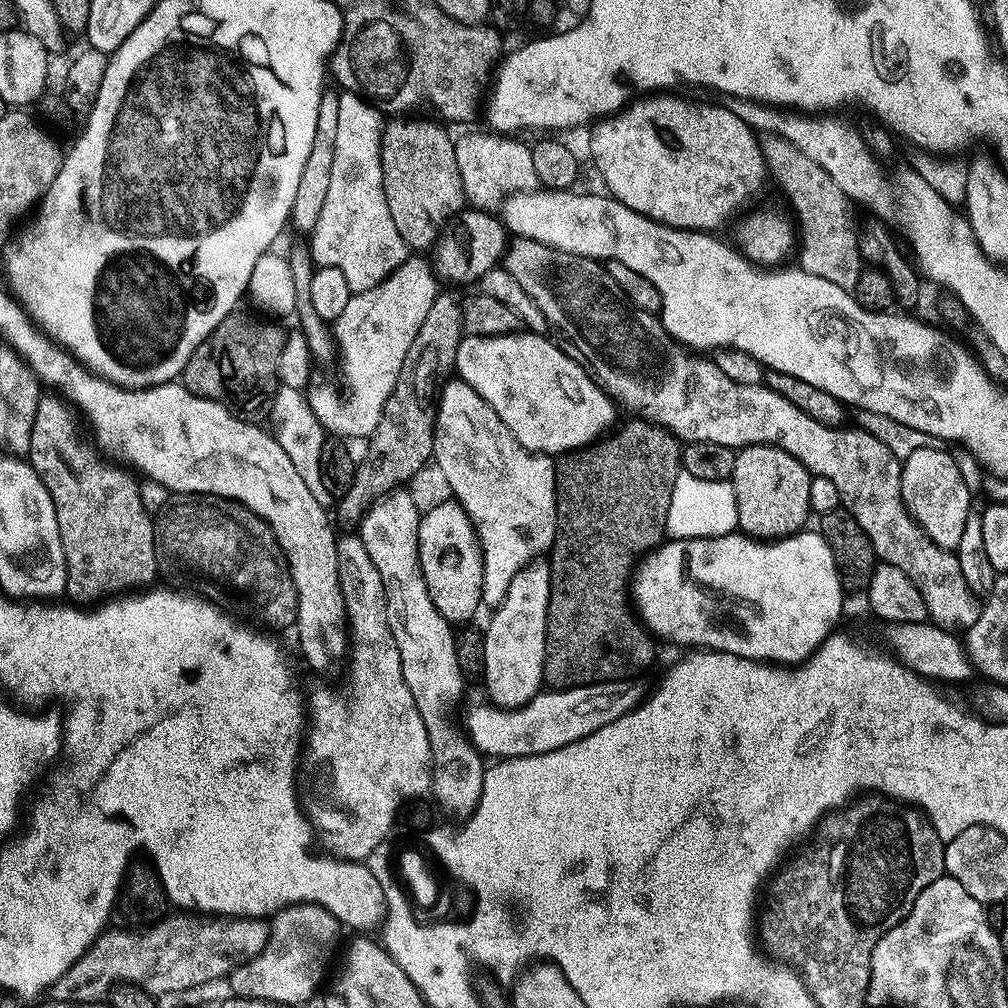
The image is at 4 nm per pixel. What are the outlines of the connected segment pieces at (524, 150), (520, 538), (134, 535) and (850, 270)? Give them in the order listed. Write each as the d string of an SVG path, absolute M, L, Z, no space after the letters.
M483 131L458 136L454 146L467 203L473 209L490 212L517 192L537 191L540 179L535 173L532 149L527 143L518 141L518 138Z
M452 378L448 381L448 385L445 383L439 389L435 401L431 459L446 474L456 503L463 507L475 526L483 554L481 603L485 607L497 608L505 600L515 574L541 555L534 542L547 543L556 539L556 466L551 455L524 448L522 442L510 434L506 422L494 414L492 407L465 380Z
M41 395L26 459L38 478L42 478L54 502L58 534L62 538L68 571L64 587L67 599L76 606L92 606L117 594L149 587L157 581L159 568L156 558L156 525L154 516L148 513L148 508L140 497L140 484L135 480L137 477L119 463L107 464L103 460L105 457L79 436L80 428L76 425L75 415L77 413L73 405L59 395Z
M767 134L765 135L765 138L761 141L761 148L763 150L763 156L764 156L764 162L768 169L769 177L772 178L776 182L777 186L782 190L783 194L786 196L794 214L793 217L795 218L799 233L800 230L803 234L802 238L802 248L798 250L798 256L800 252L800 260L798 260L798 266L803 270L804 273L817 275L818 278L823 278L826 280L826 282L832 282L834 286L839 286L846 290L847 292L852 292L854 286L857 285L858 278L860 277L860 274L862 273L864 269L864 261L863 258L859 252L859 233L856 230L853 230L853 228L850 226L850 209L852 209L852 203L847 198L846 194L842 192L842 189L834 183L834 180L830 178L830 174L824 170L824 168L821 168L818 166L818 164L814 164L812 161L808 160L806 156L802 155L798 151L796 151L795 146L793 146L792 143L786 141L785 139L782 139L776 135Z

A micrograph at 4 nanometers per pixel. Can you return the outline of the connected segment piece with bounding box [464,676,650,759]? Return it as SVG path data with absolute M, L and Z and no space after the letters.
M639 676L584 684L582 687L542 690L518 708L499 708L493 704L474 706L466 716L466 735L481 755L490 758L512 759L549 753L589 737L602 726L636 709L650 692L649 685L646 686L643 680Z

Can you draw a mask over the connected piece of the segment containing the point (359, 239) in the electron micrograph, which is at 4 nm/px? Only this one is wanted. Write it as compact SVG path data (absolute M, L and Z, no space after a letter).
M341 91L338 98L338 123L330 183L318 222L309 235L308 249L317 267L340 269L347 285L353 293L357 293L374 288L393 273L410 256L410 249L396 228L385 198L380 150L383 132L381 115L376 106L368 103L357 91Z

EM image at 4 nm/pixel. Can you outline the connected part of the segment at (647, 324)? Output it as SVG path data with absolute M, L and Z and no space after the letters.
M516 238L505 251L502 264L530 294L530 298L538 302L538 310L546 314L549 325L560 331L559 339L568 340L567 347L572 351L572 360L582 365L621 409L629 408L633 417L662 425L681 442L714 442L718 446L730 446L737 450L755 444L773 444L794 454L794 458L798 458L798 462L802 462L802 466L806 466L813 476L830 478L834 486L838 486L841 505L850 514L854 514L860 532L866 537L872 551L883 563L902 570L921 591L928 611L927 619L931 623L948 632L959 633L972 628L974 622L978 622L982 607L981 597L972 593L966 584L955 551L935 544L908 513L900 485L902 461L874 434L857 426L848 428L849 426L824 425L764 384L739 384L726 378L726 374L722 374L720 367L711 359L701 358L696 354L679 356L676 352L668 352L664 345L666 333L659 315L636 307L624 295L618 282L614 282L611 271L599 260L571 256L569 252L559 252L557 248L537 240Z

